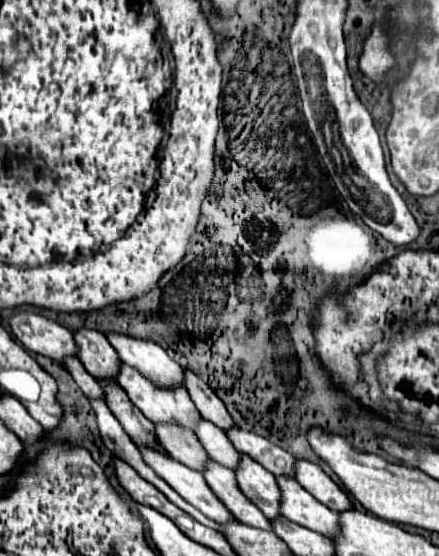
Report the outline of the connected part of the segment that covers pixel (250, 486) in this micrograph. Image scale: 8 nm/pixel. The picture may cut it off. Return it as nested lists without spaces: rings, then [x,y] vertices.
[[[241,454],[241,460],[235,468],[235,476],[237,476],[237,484],[239,484],[241,492],[253,504],[267,518],[277,518],[277,514],[279,514],[279,486],[275,482],[275,476],[245,454]]]

